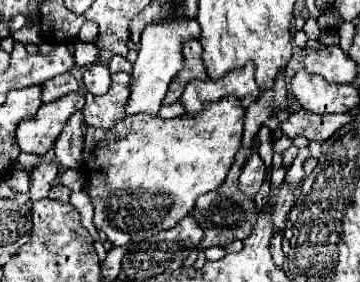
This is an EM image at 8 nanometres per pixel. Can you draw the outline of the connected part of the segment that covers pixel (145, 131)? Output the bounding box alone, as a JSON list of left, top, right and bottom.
[84,95,246,245]

